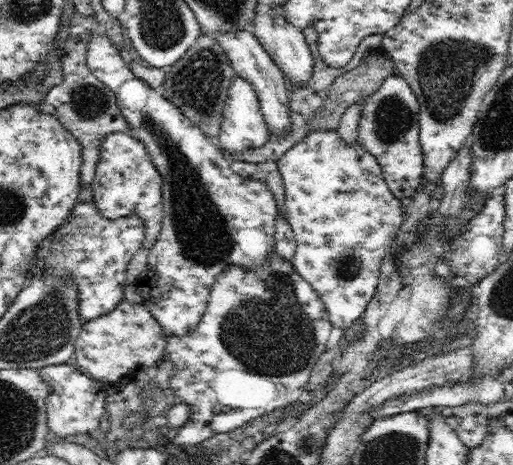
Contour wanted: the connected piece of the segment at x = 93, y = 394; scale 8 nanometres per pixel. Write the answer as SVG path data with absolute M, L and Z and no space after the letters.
M48 365L40 371L49 396L45 403L51 439L64 439L70 435L90 434L100 429L101 416L106 409L105 385L89 379L73 365Z

